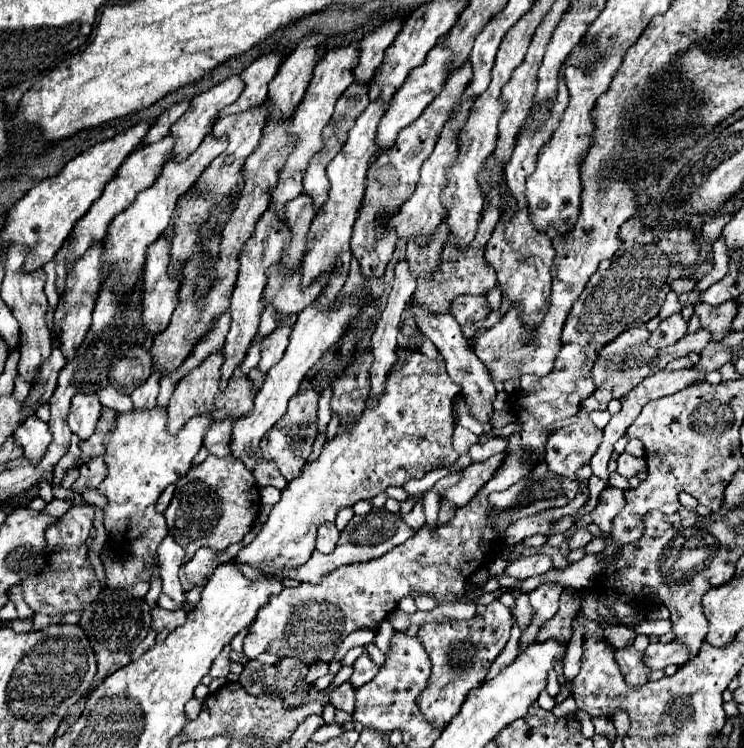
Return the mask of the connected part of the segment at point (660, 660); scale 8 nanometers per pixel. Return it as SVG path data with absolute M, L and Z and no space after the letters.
M674 640L668 644L650 642L650 646L644 652L644 660L646 660L646 666L650 670L662 670L668 664L682 666L688 658L690 658L690 652L688 652L686 644L680 640Z

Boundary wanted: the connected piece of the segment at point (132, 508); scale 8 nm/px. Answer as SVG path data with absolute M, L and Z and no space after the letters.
M162 406L138 408L120 414L118 426L110 432L110 438L106 438L104 460L108 474L98 486L98 492L108 498L104 508L104 526L110 534L110 540L116 544L126 544L130 554L144 558L148 572L142 574L142 580L150 580L150 568L156 562L156 548L168 534L164 516L154 510L154 504L168 484L178 482L178 478L190 470L194 456L202 448L202 438L214 422L212 412L206 412L190 418L178 434L170 434L166 420L168 412Z

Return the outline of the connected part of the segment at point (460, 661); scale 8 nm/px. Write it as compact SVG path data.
M496 598L492 604L486 606L482 614L476 614L470 620L432 622L420 628L418 640L422 642L424 650L430 656L432 676L430 676L430 686L426 688L418 704L422 714L434 726L448 724L450 718L458 714L468 692L486 678L490 664L510 638L510 628L512 628L512 614L510 608L500 602L500 598Z

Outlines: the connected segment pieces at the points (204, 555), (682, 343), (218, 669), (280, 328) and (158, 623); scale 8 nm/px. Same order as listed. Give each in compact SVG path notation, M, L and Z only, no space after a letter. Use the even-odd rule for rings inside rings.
M200 548L192 560L180 566L180 584L182 590L188 592L194 586L200 586L206 582L206 574L212 574L216 568L216 558L220 556L220 550L212 548Z
M700 328L698 332L682 336L674 346L668 346L666 350L658 350L658 354L660 354L658 370L662 370L670 360L674 360L678 356L686 356L690 352L702 352L702 348L710 342L710 338L712 338L712 332L706 328Z
M230 644L220 652L220 656L212 662L212 668L210 668L210 676L212 678L218 678L218 676L226 676L228 672L228 666L230 666Z
M280 322L276 326L276 330L264 338L262 342L262 358L260 358L260 372L266 372L270 366L274 366L274 362L278 362L278 358L282 358L284 350L286 350L286 342L290 336L292 324L288 322Z
M160 606L152 608L152 628L156 632L162 632L162 630L176 630L178 626L182 626L186 620L186 612L184 610L176 610L176 612L170 612L170 610L164 610Z

